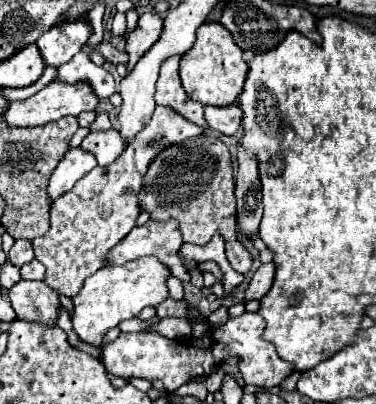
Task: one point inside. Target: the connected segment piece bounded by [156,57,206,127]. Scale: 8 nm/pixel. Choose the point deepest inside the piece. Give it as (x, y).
(169, 91)

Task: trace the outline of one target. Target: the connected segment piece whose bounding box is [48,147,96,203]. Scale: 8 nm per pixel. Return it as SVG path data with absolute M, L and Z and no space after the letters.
M80 147L66 151L62 161L50 175L50 183L48 183L50 203L54 203L52 199L58 199L66 191L70 191L74 187L74 183L80 177L84 177L88 171L92 171L94 167L96 167L96 159L88 151L82 151Z

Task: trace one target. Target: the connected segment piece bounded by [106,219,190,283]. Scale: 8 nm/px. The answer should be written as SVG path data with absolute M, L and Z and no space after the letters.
M174 219L170 221L148 221L142 227L134 227L110 255L106 255L106 265L120 265L126 261L134 261L146 255L156 257L166 267L172 269L172 273L184 281L190 283L190 275L184 269L184 261L178 255L178 249L182 245L182 237L178 231L178 223Z

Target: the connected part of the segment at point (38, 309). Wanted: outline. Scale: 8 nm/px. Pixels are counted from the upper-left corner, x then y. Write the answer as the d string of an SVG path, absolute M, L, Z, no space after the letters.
M20 279L10 289L10 301L18 319L40 321L48 325L56 323L56 311L60 307L60 301L58 295L54 295L54 291L50 291L44 281Z

